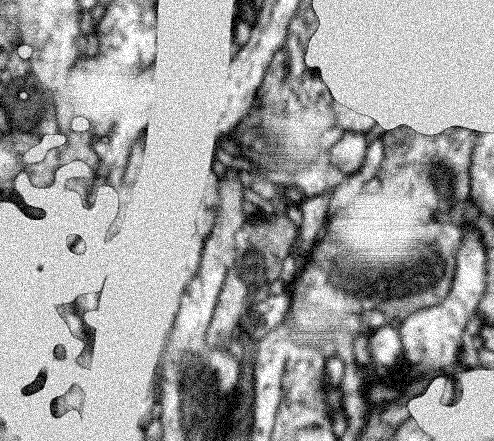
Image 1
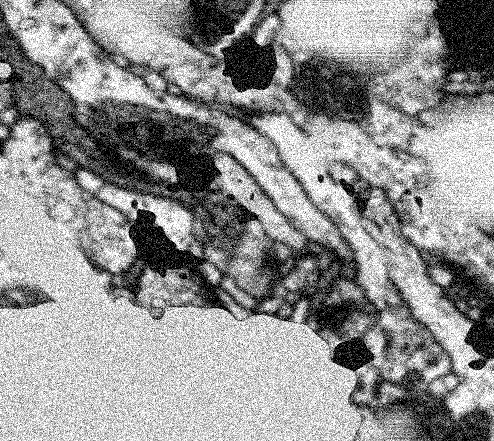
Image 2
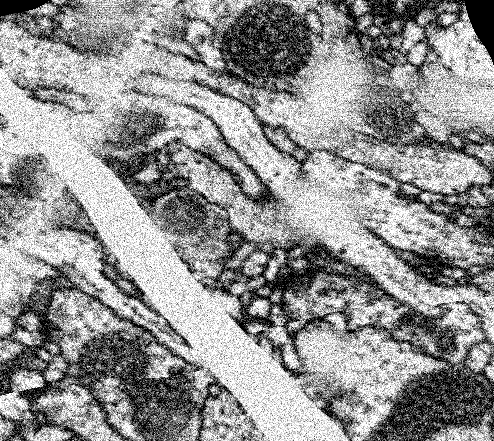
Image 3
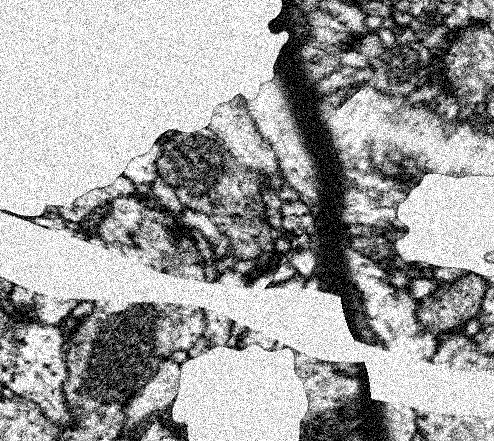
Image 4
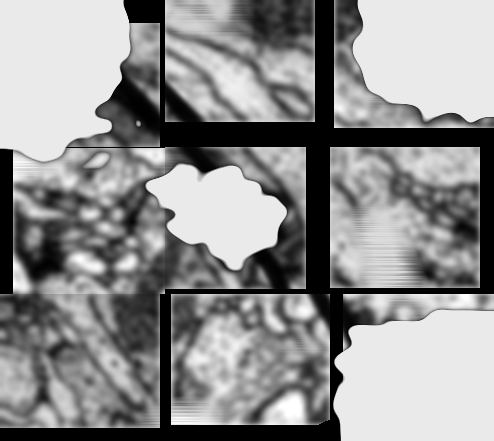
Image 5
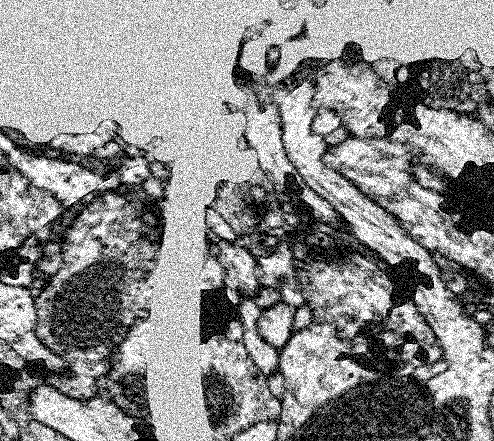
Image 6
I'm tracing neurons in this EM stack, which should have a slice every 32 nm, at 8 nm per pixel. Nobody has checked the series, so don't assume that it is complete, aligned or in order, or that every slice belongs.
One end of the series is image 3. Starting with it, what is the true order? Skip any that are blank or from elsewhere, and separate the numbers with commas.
3, 5, 1, 2, 6, 4

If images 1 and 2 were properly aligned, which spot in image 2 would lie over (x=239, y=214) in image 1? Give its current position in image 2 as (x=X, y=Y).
(x=277, y=240)

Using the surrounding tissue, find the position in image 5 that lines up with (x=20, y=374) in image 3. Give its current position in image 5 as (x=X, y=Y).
(x=81, y=257)

